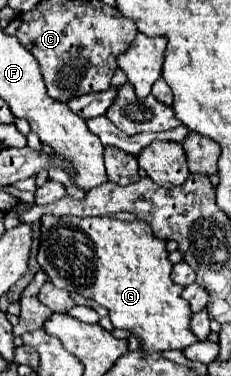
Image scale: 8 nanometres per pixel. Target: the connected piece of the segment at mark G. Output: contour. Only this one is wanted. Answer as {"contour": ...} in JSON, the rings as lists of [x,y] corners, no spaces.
{"contour":[[[117,212],[97,218],[59,218],[45,214],[41,218],[41,240],[37,250],[37,262],[47,274],[49,282],[63,290],[75,290],[83,298],[91,292],[91,298],[109,310],[115,328],[125,328],[143,340],[143,352],[165,352],[165,350],[185,350],[185,346],[197,342],[189,334],[189,304],[181,296],[183,288],[171,280],[173,264],[169,262],[169,252],[165,240],[157,238],[149,224],[137,220],[131,212]]]}

